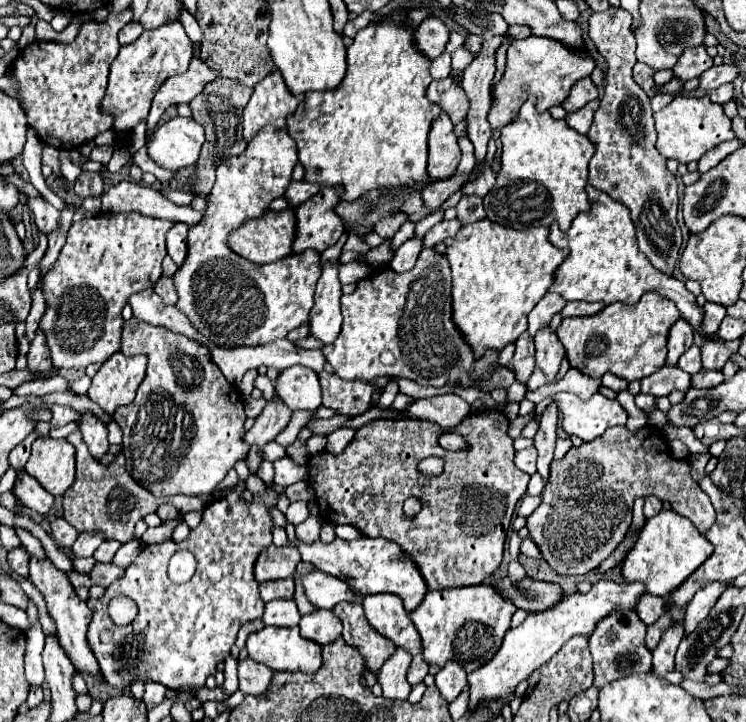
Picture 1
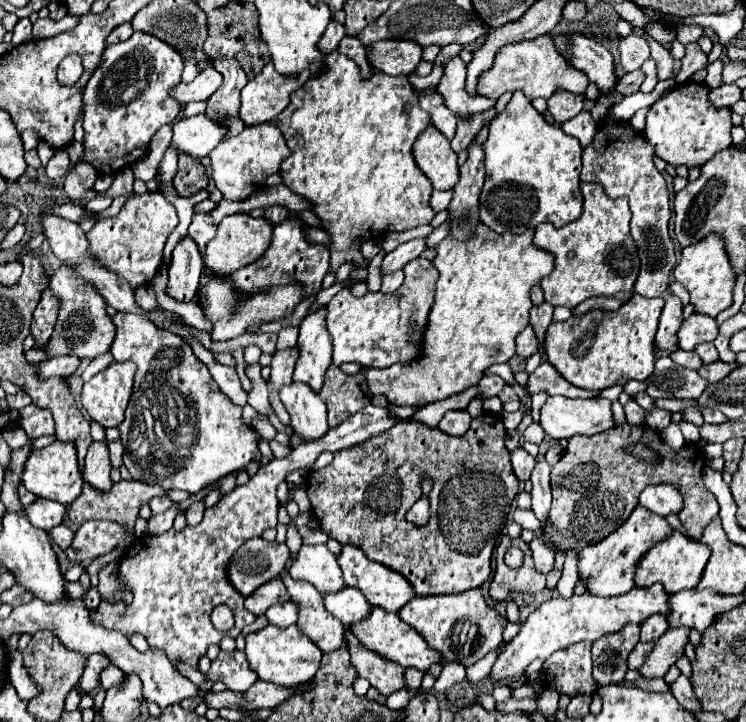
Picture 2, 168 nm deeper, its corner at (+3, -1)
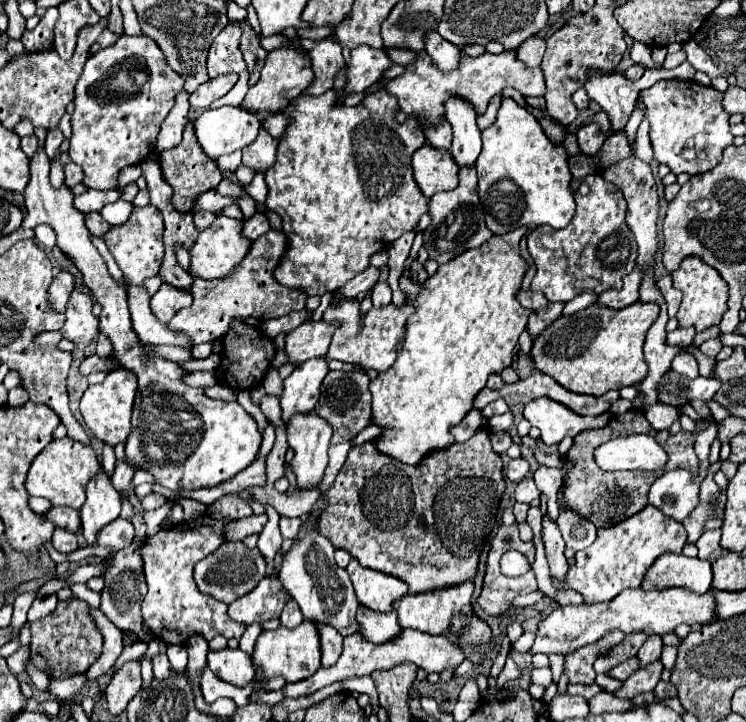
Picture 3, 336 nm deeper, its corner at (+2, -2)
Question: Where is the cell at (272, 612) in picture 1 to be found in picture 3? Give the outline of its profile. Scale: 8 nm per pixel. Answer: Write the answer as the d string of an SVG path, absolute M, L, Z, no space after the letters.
M289 599L279 619L281 619L281 625L283 627L297 627L299 623L303 623L303 615L301 615L299 605L293 599Z

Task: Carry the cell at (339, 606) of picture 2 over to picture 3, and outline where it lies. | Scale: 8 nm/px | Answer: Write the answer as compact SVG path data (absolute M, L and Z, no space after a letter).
M363 605L357 611L357 621L361 623L363 635L373 643L387 643L401 635L403 627L397 621L397 613L373 613L371 609L363 609Z

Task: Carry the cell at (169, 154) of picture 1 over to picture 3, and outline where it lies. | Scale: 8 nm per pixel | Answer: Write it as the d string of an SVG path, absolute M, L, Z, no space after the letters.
M219 107L201 113L195 121L195 133L203 151L217 159L253 143L261 123L257 113L243 107Z

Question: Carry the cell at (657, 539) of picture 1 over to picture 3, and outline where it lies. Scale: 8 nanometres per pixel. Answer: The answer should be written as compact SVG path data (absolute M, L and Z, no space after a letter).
M665 553L661 555L651 567L649 573L645 573L645 581L641 583L643 591L655 591L655 589L667 589L667 587L685 587L695 593L705 593L711 589L711 565L709 561L703 561L699 557L691 559L685 555L675 555L675 553Z

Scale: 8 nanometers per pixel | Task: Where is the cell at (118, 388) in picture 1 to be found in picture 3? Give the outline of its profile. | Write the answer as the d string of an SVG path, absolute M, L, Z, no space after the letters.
M113 369L107 373L105 381L99 385L89 385L89 389L81 397L81 415L89 431L103 443L115 447L117 443L125 443L131 433L131 411L137 393L137 377L129 369Z

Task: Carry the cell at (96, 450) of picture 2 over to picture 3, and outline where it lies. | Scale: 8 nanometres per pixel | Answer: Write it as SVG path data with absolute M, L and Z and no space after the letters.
M103 469L89 481L87 485L87 501L81 509L83 519L83 535L87 545L95 545L97 533L115 521L121 513L121 497L117 495L111 479L103 473Z

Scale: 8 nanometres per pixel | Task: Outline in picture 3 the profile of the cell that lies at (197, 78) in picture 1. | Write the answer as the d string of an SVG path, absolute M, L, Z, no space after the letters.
M229 73L229 75L221 75L215 79L205 81L193 95L191 95L191 105L199 107L199 109L207 109L215 99L223 97L225 93L229 93L233 89L233 85L237 83L239 75L237 73Z

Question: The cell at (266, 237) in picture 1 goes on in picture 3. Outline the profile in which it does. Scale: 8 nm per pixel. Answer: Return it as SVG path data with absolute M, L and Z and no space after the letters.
M225 215L217 217L213 221L213 225L209 225L209 229L203 229L197 237L197 241L193 243L193 247L189 249L189 255L191 255L191 263L189 263L189 269L187 273L191 277L201 277L201 279L217 279L217 277L225 277L229 275L235 265L247 255L251 243L249 239L245 239L241 235L241 227L243 227L243 221L237 221L237 219L229 219Z

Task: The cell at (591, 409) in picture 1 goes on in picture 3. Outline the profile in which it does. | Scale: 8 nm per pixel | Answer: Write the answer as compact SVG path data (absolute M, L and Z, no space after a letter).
M539 397L525 405L523 417L541 431L541 441L545 445L557 445L561 443L563 437L575 437L585 429L607 425L611 413L607 411L597 417L581 417L567 409L565 405L557 405L557 401Z

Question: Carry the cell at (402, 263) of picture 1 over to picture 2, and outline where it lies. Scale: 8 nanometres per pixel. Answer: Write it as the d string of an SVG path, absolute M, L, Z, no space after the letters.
M402 270L390 272L388 276L382 278L382 288L380 288L380 292L394 292L396 288L400 288L402 280L404 280L404 272L402 272Z

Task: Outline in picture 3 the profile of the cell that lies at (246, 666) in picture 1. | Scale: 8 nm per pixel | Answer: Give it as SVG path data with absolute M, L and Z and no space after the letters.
M219 649L219 651L209 651L207 653L207 666L221 681L233 683L233 685L247 685L253 675L253 663L247 653L241 649Z

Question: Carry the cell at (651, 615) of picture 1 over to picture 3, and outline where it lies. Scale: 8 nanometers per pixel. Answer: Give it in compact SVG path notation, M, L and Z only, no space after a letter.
M653 635L645 641L645 645L639 649L637 653L637 659L639 659L639 667L645 667L645 665L651 665L653 661L659 659L661 655L661 649L663 649L663 643L661 643L661 637L659 635Z

